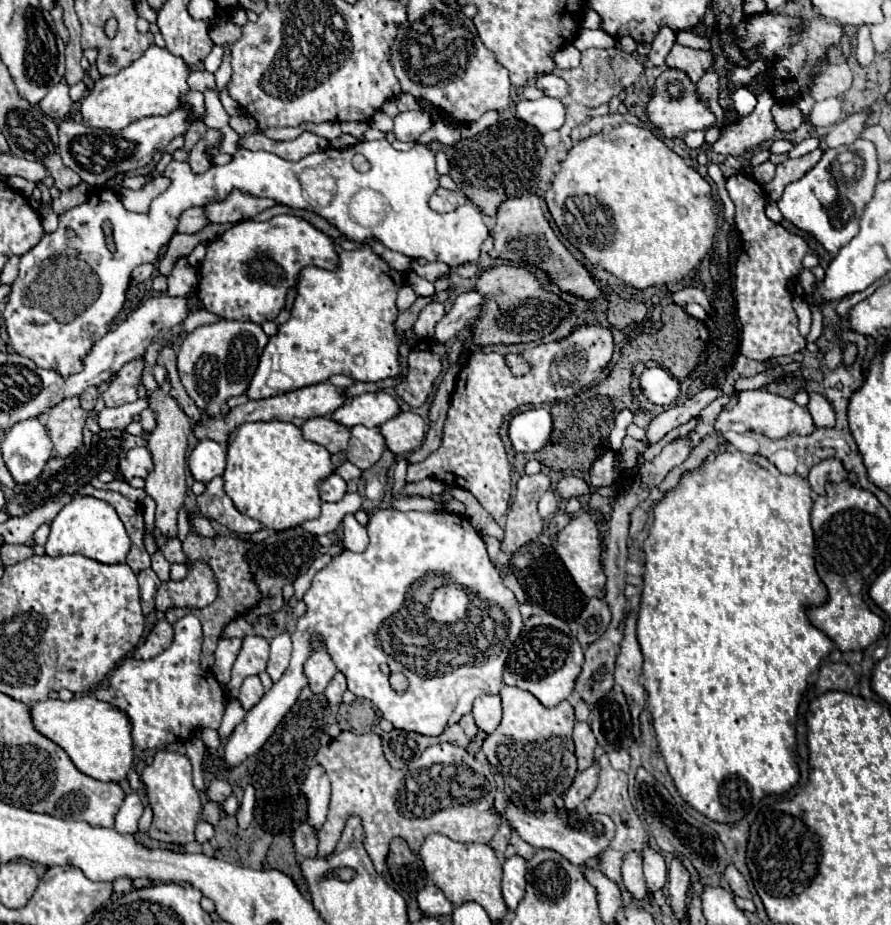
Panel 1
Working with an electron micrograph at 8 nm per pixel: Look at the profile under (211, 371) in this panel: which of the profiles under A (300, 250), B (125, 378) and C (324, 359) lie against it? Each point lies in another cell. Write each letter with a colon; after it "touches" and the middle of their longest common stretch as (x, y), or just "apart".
A: touches (241, 320)
B: apart
C: touches (257, 366)

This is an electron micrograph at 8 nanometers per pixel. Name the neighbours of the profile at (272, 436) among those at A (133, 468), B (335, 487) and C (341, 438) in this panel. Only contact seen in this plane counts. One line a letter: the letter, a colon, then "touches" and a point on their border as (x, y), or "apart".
A: apart
B: touches (321, 483)
C: touches (314, 442)

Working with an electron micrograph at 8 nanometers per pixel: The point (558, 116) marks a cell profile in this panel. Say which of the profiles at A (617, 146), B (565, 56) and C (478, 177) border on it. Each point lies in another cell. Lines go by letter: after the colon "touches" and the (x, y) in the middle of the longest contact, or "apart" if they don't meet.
A: apart
B: apart
C: touches (527, 122)

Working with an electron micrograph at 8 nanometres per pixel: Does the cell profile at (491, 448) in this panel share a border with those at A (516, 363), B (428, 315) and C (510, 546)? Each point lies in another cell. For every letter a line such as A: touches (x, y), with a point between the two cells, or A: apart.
A: touches (511, 371)
B: apart
C: touches (510, 502)

